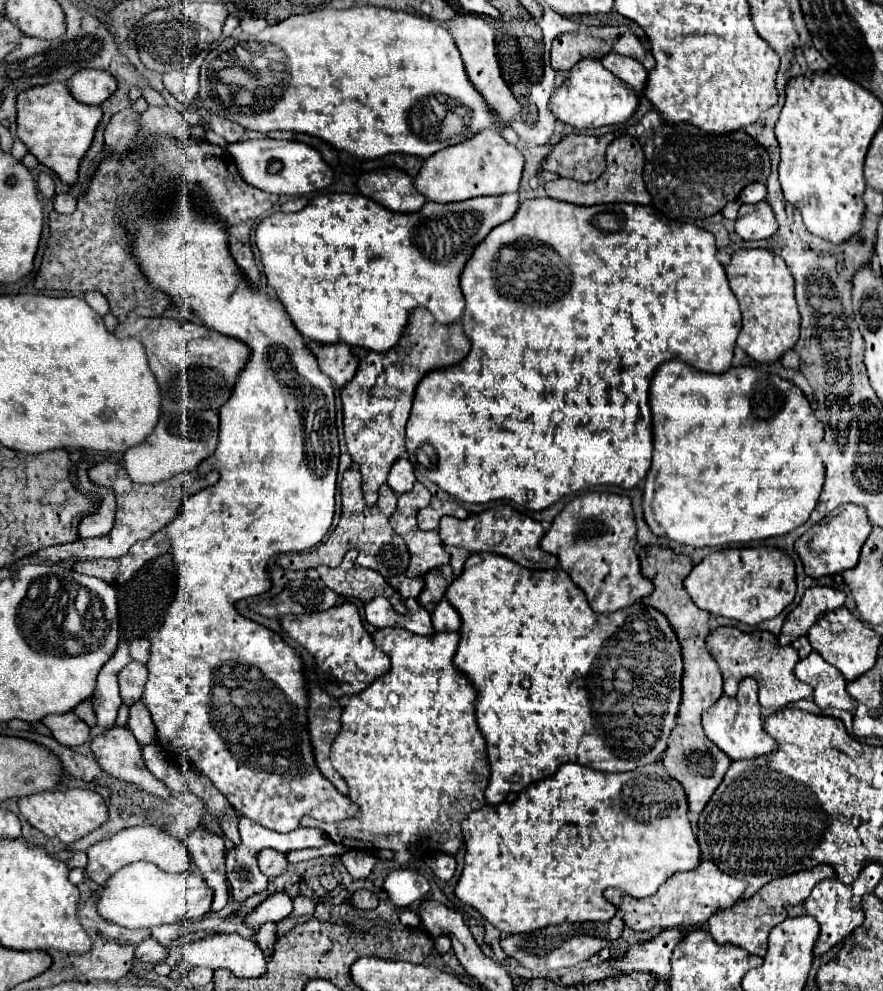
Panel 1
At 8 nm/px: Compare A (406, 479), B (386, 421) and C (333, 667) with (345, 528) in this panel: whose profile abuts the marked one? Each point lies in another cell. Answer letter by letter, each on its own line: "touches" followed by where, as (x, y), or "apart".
A: touches (392, 488)
B: touches (362, 490)
C: apart

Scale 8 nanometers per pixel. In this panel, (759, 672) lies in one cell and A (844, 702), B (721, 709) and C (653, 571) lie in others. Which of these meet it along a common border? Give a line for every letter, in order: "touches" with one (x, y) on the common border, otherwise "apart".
A: touches (802, 680)
B: touches (737, 689)
C: touches (713, 659)

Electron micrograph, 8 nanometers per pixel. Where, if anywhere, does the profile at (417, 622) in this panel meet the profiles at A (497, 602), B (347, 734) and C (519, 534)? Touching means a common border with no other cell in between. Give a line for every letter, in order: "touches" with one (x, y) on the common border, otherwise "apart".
A: apart
B: touches (414, 632)
C: apart

